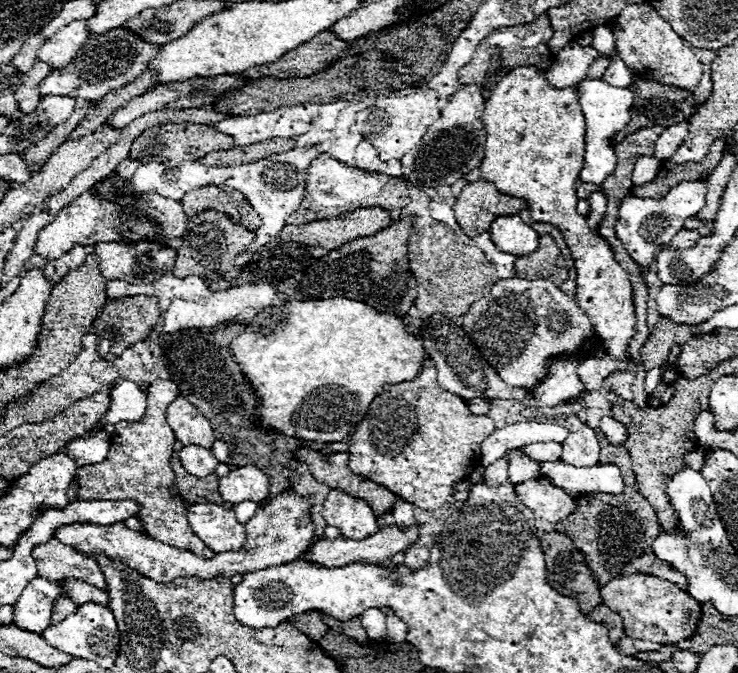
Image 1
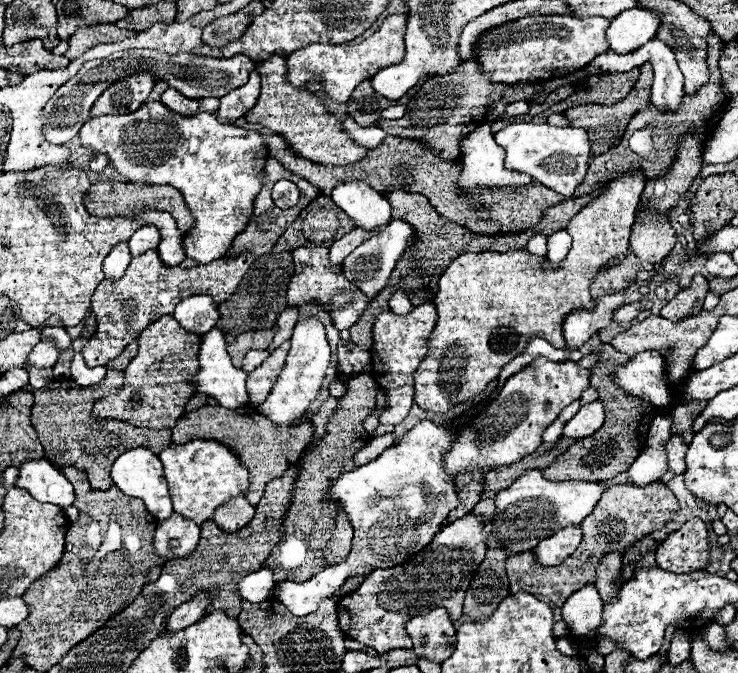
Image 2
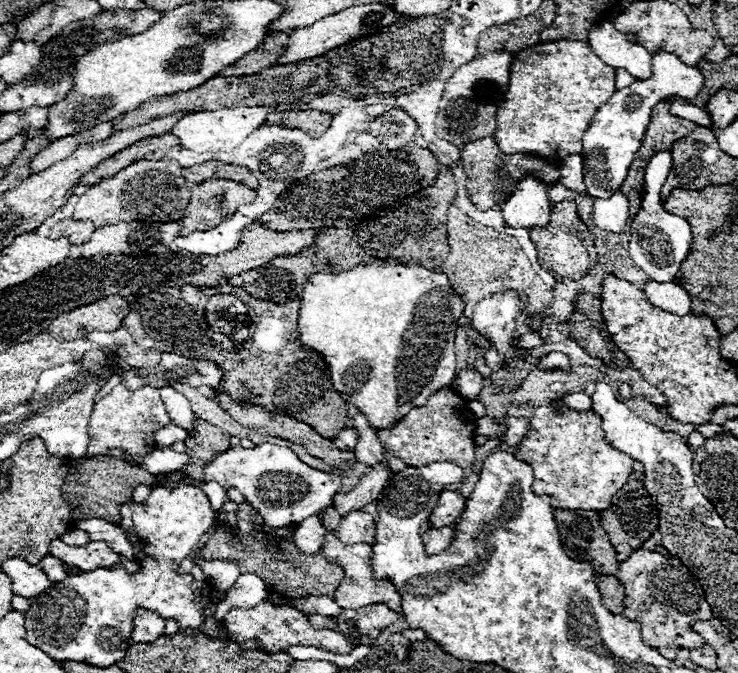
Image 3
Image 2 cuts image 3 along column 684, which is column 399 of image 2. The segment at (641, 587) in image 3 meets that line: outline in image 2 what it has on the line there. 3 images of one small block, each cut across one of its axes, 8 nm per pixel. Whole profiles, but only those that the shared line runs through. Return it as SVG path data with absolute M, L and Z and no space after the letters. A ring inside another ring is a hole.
M468 514L440 530L440 534L408 560L408 564L372 572L358 590L344 596L338 604L338 622L346 636L358 640L378 654L386 654L396 648L412 648L412 640L404 632L404 624L420 612L432 608L448 608L452 620L462 616L462 600L470 586L472 574L486 556L486 540L490 536L488 524L482 516Z

